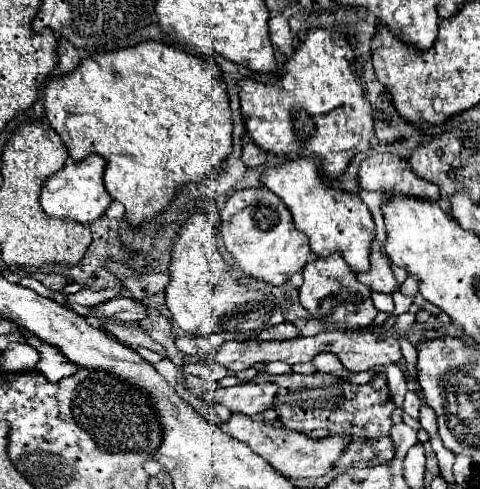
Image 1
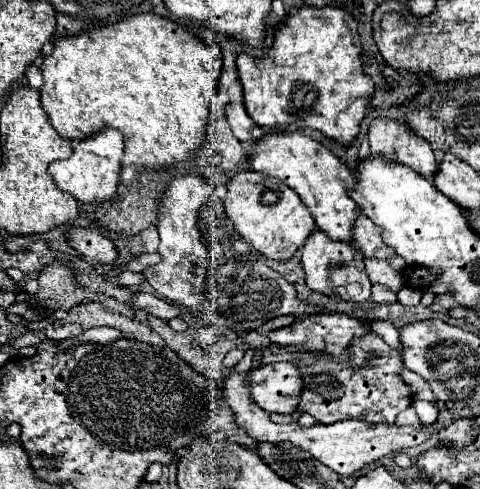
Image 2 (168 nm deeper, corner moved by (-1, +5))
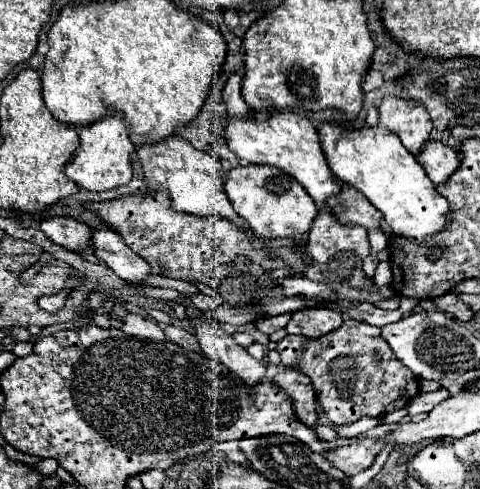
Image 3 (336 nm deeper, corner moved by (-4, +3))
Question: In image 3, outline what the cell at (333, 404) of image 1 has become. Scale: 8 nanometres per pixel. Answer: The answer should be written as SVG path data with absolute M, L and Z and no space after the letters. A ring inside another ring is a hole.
M346 320L338 330L324 334L322 338L302 338L302 336L286 336L278 342L280 364L298 368L306 376L312 378L318 404L324 416L332 424L352 424L364 416L382 416L386 412L394 412L408 404L418 390L418 378L402 366L402 362L394 356L388 342L382 340L380 328ZM372 354L380 354L380 362L372 360Z

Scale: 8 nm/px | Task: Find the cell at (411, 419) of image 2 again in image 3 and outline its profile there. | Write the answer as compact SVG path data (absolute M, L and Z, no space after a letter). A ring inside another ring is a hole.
M440 388L436 392L418 392L410 404L408 404L408 416L416 416L422 412L430 412L436 404L440 404L448 396L446 388Z

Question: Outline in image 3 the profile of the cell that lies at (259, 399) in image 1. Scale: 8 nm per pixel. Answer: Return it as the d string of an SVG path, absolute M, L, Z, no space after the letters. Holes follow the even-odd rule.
M282 370L272 378L272 384L290 396L294 414L300 422L304 422L306 426L316 424L316 394L306 374L298 370Z

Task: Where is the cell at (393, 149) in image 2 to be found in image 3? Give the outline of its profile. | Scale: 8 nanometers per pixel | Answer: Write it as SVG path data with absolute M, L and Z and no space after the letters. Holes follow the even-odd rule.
M386 96L378 106L378 126L386 128L402 140L404 148L418 156L430 140L432 122L424 106L400 96Z

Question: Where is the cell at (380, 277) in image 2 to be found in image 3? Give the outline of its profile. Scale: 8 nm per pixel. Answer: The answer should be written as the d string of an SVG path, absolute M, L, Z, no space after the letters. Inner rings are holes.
M370 234L370 258L380 262L378 254L384 250L384 246L388 244L388 238L386 234Z

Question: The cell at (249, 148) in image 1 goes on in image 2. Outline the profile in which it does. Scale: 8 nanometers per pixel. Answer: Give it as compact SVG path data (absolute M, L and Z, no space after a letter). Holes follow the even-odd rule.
M229 102L225 106L225 114L227 114L227 120L229 120L229 126L235 134L235 138L243 144L251 144L251 142L257 142L265 130L259 128L245 112L245 106L241 102Z

